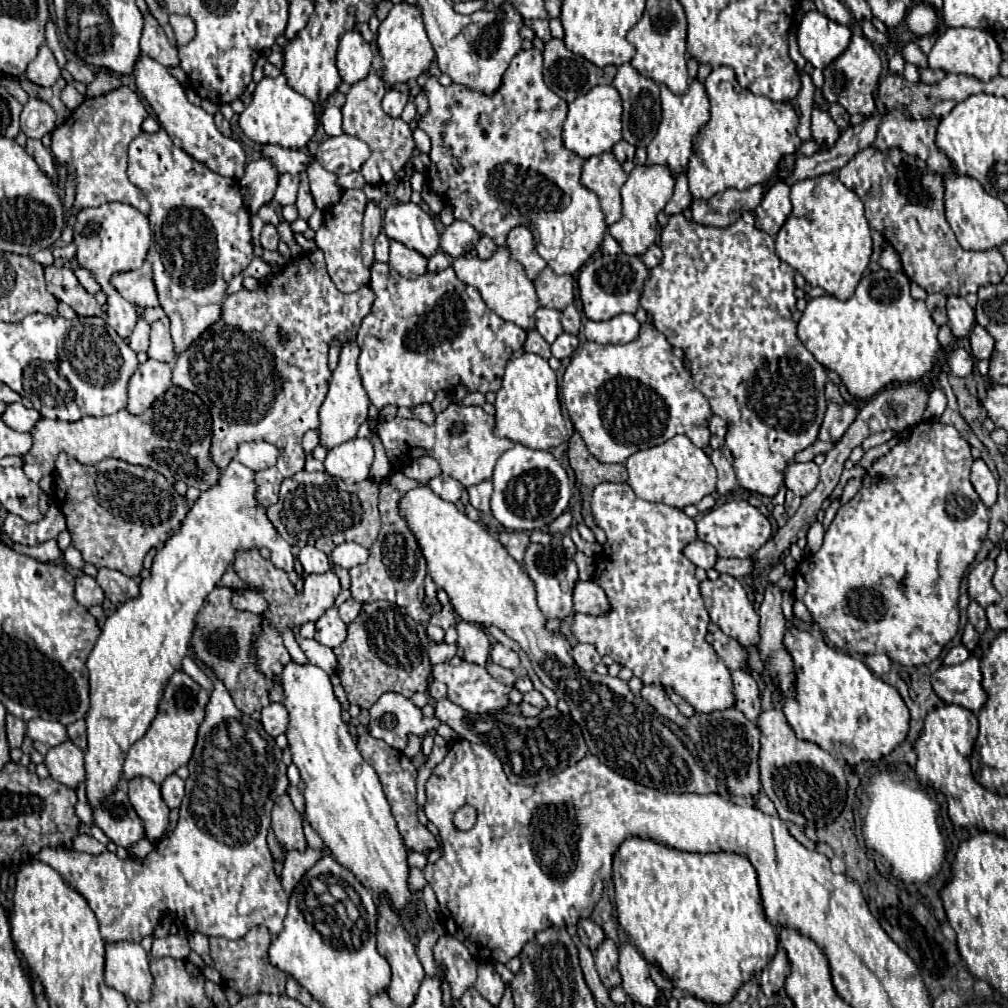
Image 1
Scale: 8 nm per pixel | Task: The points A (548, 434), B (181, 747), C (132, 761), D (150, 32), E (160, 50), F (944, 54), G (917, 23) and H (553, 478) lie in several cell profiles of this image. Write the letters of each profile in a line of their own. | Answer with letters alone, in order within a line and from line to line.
A
B C
D E
F
G
H

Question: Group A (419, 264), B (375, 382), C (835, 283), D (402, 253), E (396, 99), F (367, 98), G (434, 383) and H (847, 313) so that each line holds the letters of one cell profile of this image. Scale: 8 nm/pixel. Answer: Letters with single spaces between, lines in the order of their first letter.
A D
B G
C
E
F
H

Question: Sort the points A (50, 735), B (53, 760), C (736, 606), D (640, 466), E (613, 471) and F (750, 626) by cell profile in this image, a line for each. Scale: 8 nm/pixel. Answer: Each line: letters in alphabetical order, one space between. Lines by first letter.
A
B
C F
D
E

